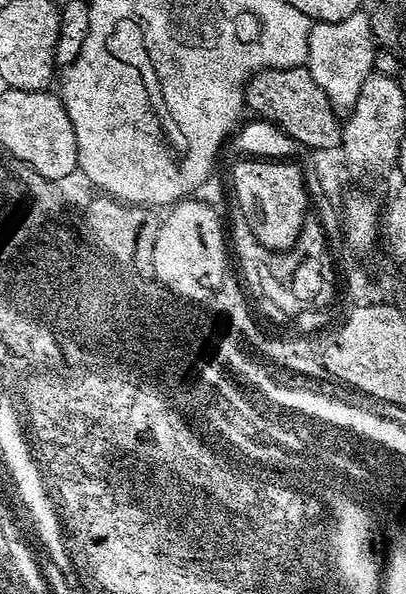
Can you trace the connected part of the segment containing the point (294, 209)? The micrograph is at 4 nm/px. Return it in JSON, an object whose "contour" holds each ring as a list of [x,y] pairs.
{"contour":[[[239,158],[235,161],[231,168],[233,192],[240,198],[257,242],[278,253],[294,249],[309,216],[309,193],[304,173],[299,173],[295,162],[280,162],[278,159]]]}

